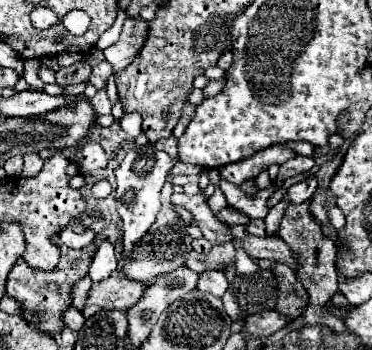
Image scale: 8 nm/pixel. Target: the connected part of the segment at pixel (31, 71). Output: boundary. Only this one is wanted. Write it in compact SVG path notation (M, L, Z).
M26 60L22 76L34 90L40 90L40 92L44 90L44 82L38 78L38 60Z

